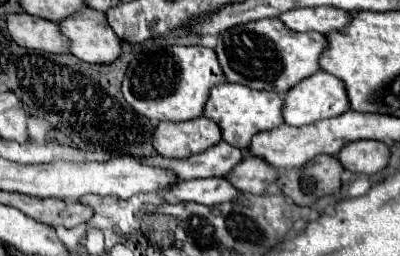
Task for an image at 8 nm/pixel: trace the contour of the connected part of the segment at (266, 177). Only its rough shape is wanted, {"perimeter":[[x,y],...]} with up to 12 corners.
{"perimeter":[[249,156],[227,180],[241,192],[265,194],[281,170]]}

